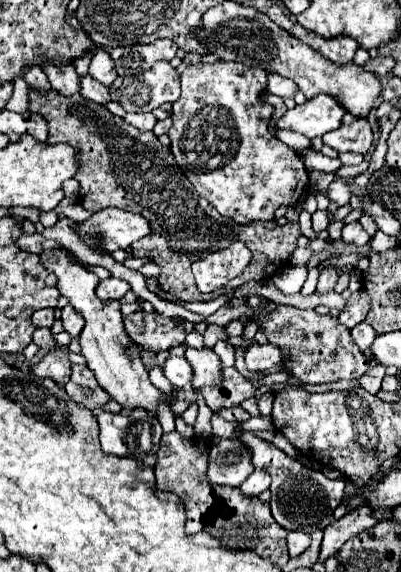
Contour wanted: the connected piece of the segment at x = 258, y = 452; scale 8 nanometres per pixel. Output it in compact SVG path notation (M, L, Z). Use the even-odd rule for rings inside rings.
M216 413L211 418L212 433L217 438L237 438L243 442L253 458L253 466L259 470L269 472L271 476L271 512L277 524L287 530L301 530L301 532L315 532L327 526L327 516L343 502L347 478L327 478L319 470L309 470L301 462L289 458L283 450L275 448L271 442L261 440L253 432L239 432L239 422L227 422Z

